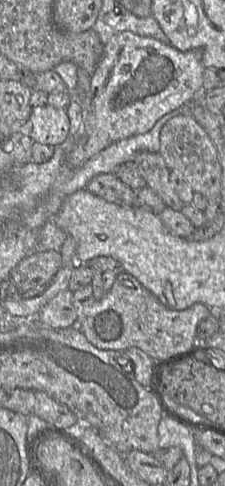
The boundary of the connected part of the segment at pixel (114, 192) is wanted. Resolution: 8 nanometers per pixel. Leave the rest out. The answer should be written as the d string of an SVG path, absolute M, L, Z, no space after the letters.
M113 173L95 176L89 181L86 189L105 201L122 207L136 205L136 191L124 184Z

